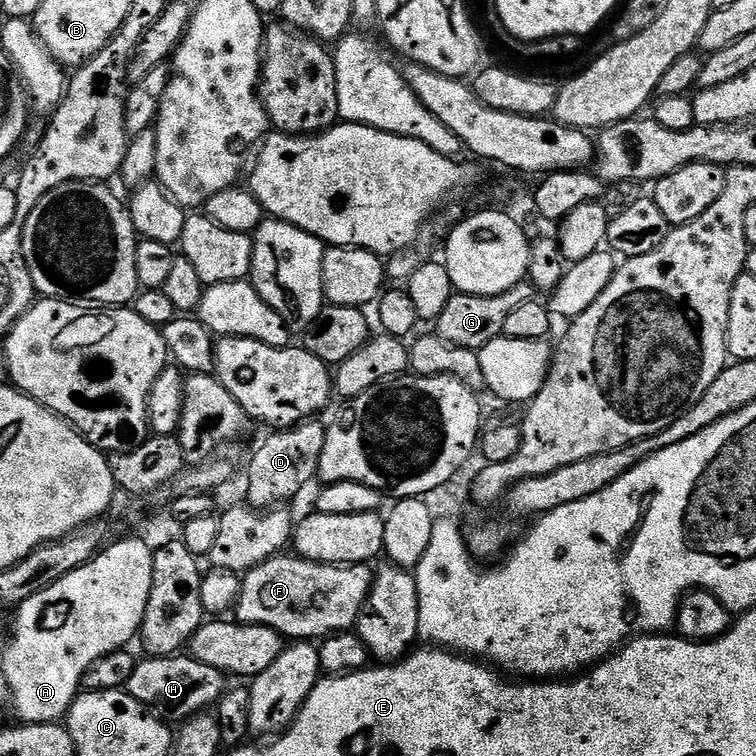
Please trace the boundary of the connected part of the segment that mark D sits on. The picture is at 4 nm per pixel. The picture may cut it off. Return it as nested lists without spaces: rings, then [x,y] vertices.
[[[313,418],[310,420],[303,420],[300,424],[295,424],[293,428],[281,428],[279,430],[269,431],[267,434],[268,437],[265,438],[264,441],[261,442],[260,445],[256,448],[256,453],[252,456],[252,461],[248,464],[248,500],[247,503],[251,505],[251,507],[257,510],[267,510],[273,506],[279,505],[281,502],[288,502],[284,500],[292,500],[296,495],[299,494],[300,491],[303,490],[304,487],[307,486],[308,480],[316,480],[318,473],[320,471],[320,458],[322,456],[322,446],[326,440],[326,434],[324,433],[325,425],[323,423],[319,424],[319,419]]]

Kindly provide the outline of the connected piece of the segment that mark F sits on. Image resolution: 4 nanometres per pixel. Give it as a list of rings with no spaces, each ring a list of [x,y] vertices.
[[[295,554],[271,556],[266,562],[243,573],[234,616],[242,624],[270,626],[292,642],[312,642],[337,632],[347,632],[355,629],[358,614],[372,588],[373,575],[368,564],[319,564]]]

